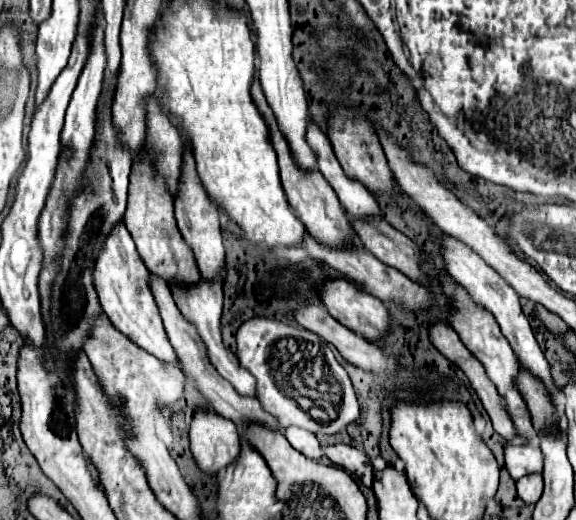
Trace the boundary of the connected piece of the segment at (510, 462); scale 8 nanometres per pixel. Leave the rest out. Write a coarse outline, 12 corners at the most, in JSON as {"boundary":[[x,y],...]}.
{"boundary":[[539,441],[507,445],[505,467],[515,481],[543,473]]}

